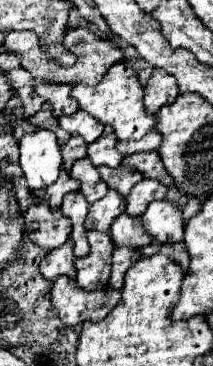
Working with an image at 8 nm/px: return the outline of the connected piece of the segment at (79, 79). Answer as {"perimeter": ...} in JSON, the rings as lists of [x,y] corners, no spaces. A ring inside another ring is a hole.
{"perimeter":[[[76,28],[76,30],[68,30],[66,36],[64,36],[64,46],[68,50],[72,50],[74,54],[78,54],[78,60],[74,66],[60,66],[56,64],[48,54],[38,54],[34,62],[38,64],[30,64],[26,66],[36,80],[52,80],[52,82],[66,82],[66,84],[84,84],[84,86],[94,86],[98,84],[104,74],[110,70],[110,66],[114,66],[116,62],[122,60],[122,50],[110,42],[110,40],[104,40],[100,36],[96,36],[94,32],[90,32],[88,28]]]}

